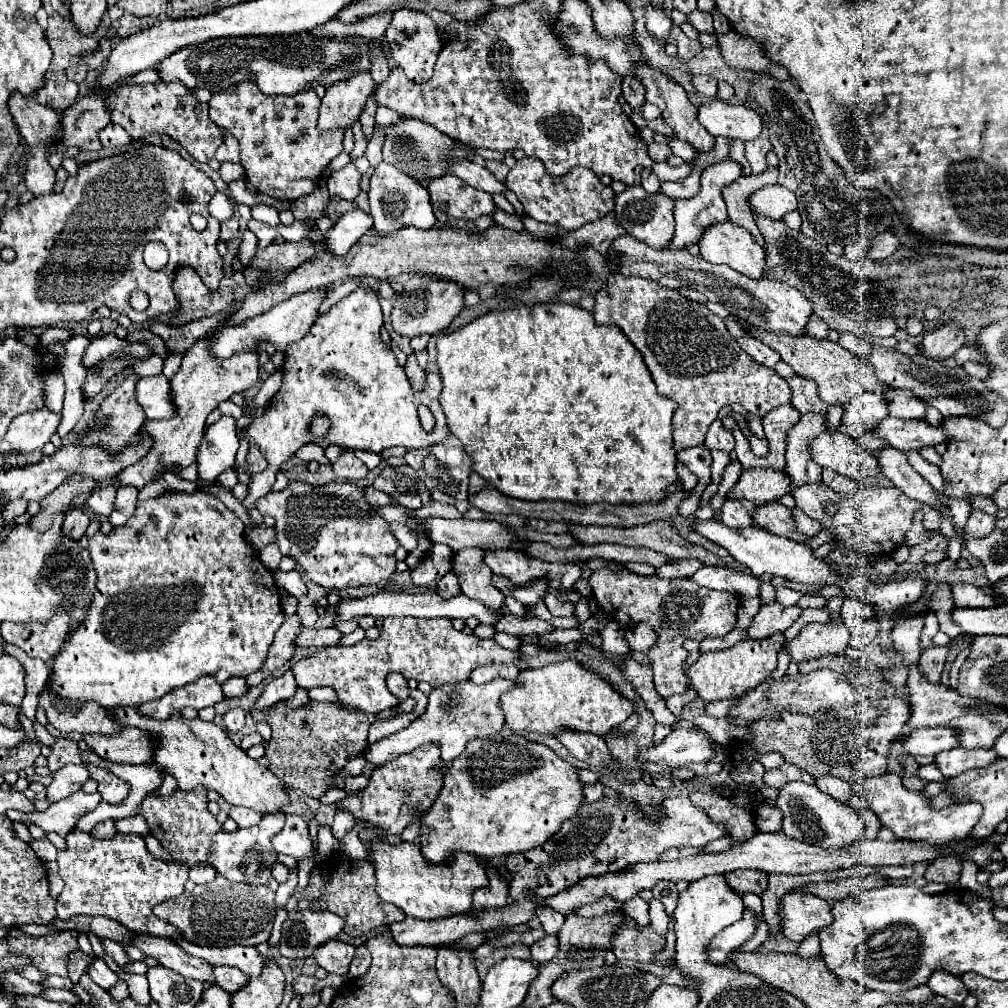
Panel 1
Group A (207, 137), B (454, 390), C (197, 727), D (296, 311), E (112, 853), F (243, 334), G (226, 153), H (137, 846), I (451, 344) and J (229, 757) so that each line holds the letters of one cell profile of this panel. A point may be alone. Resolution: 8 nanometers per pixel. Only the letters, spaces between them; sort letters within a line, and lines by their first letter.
A
B I
C J
D F
E H
G

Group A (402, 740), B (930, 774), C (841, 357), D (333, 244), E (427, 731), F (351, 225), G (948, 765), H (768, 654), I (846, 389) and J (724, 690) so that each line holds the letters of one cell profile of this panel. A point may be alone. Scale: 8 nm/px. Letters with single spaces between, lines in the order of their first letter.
A E
B
C I
D F
G
H J

